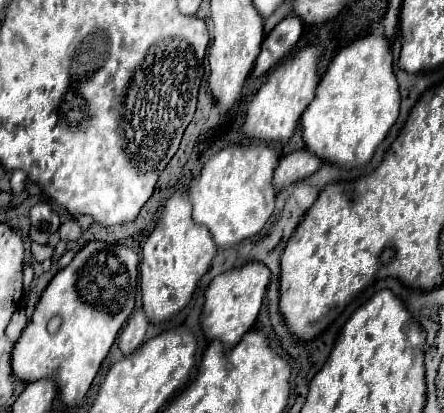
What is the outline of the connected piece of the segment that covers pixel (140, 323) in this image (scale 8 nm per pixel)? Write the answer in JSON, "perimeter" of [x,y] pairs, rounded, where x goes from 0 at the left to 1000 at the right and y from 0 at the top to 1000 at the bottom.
{"perimeter":[[[300,755],[300,765],[291,765],[291,775],[277,789],[273,814],[268,814],[268,847],[277,862],[304,852],[318,838],[331,789],[336,789],[336,780],[331,780],[327,755]]]}

